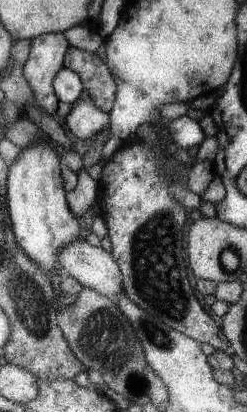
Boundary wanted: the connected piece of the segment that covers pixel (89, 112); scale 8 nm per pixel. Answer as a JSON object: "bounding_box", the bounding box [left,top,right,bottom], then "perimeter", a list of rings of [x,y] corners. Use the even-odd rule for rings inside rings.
{"bounding_box":[62,95,111,140],"perimeter":[[[89,95],[73,104],[68,116],[65,116],[62,122],[80,140],[88,140],[111,125],[109,114],[102,112]]]}

